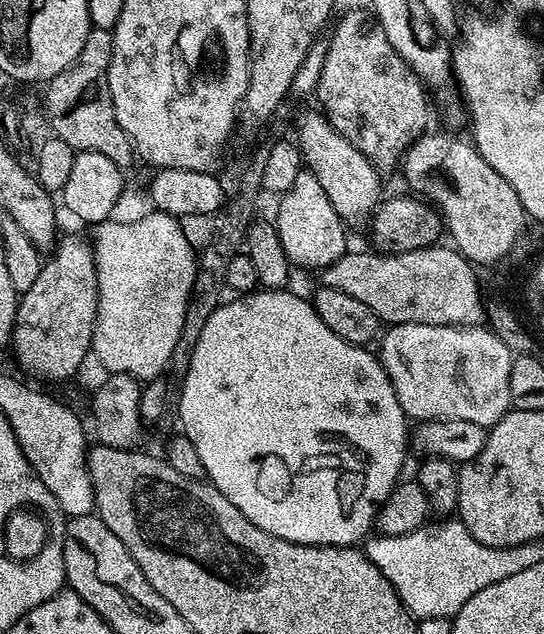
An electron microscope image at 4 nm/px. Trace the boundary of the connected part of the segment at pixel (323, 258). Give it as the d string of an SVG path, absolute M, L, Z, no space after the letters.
M302 170L298 178L294 178L294 186L279 197L280 205L276 208L274 223L276 233L282 242L282 250L286 250L289 261L300 268L319 270L330 266L330 262L338 262L342 254L349 251L350 244L344 237L346 225L339 214L330 206L330 198L326 198L326 190L318 183L318 178L307 170Z

